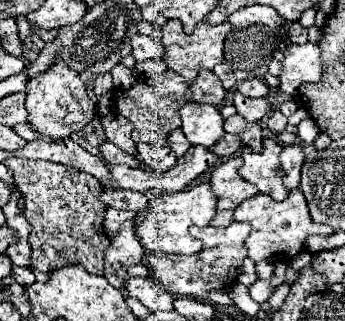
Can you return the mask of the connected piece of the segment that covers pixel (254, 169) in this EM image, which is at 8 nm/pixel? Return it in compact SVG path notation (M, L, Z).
M270 138L264 140L264 150L260 154L250 148L242 148L244 166L240 168L240 176L258 186L258 190L274 200L284 200L290 190L284 186L282 170L280 170L280 152L282 146Z

